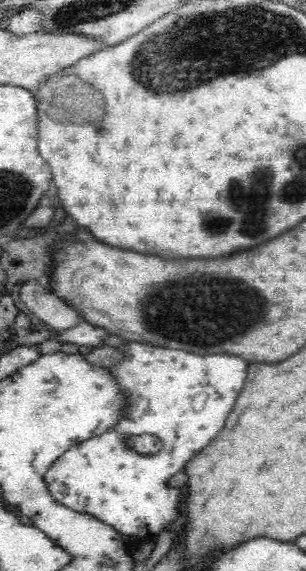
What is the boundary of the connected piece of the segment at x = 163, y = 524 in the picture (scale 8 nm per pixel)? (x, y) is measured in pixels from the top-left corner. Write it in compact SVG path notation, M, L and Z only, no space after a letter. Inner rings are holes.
M131 341L119 347L123 352L123 361L119 365L107 367L107 370L119 380L121 389L127 396L127 407L123 417L107 433L91 437L78 446L63 453L43 475L47 490L58 503L69 510L89 514L103 524L111 525L123 536L137 536L137 542L155 542L159 533L169 531L181 501L181 491L173 489L167 481L179 473L189 459L205 449L223 429L227 413L233 409L239 389L247 379L247 361L235 355L195 355L179 349L163 349L155 345L141 345ZM153 434L163 442L161 451L152 456L138 455L127 444L127 437Z

